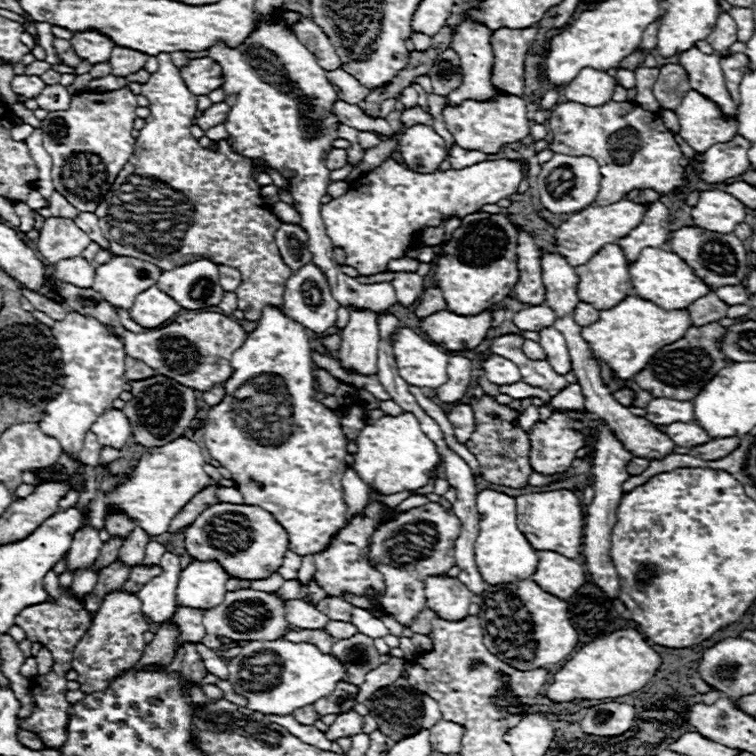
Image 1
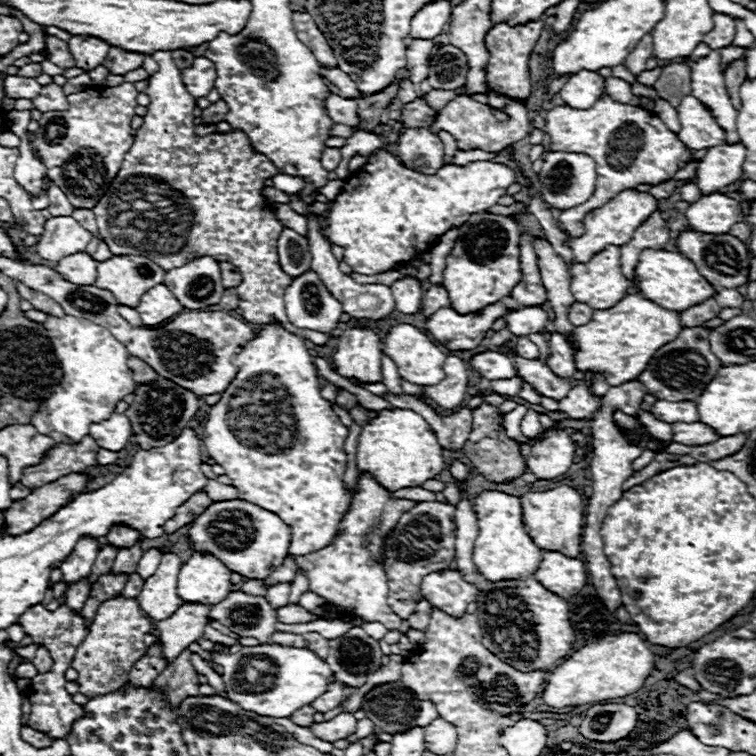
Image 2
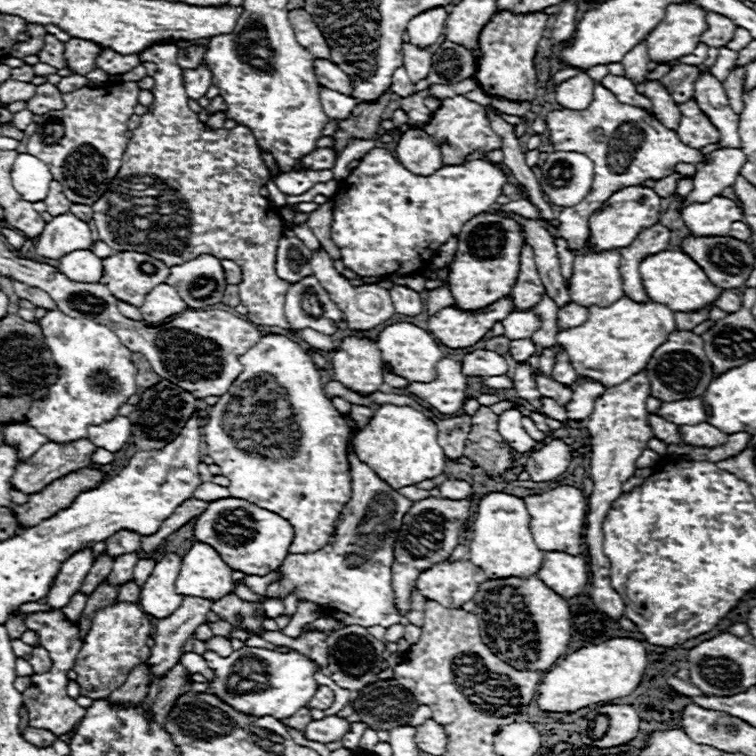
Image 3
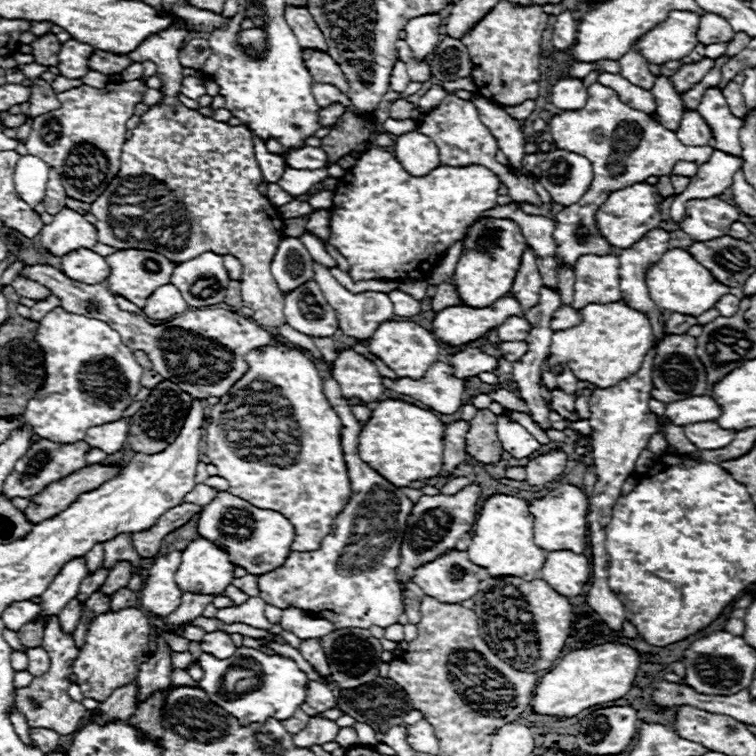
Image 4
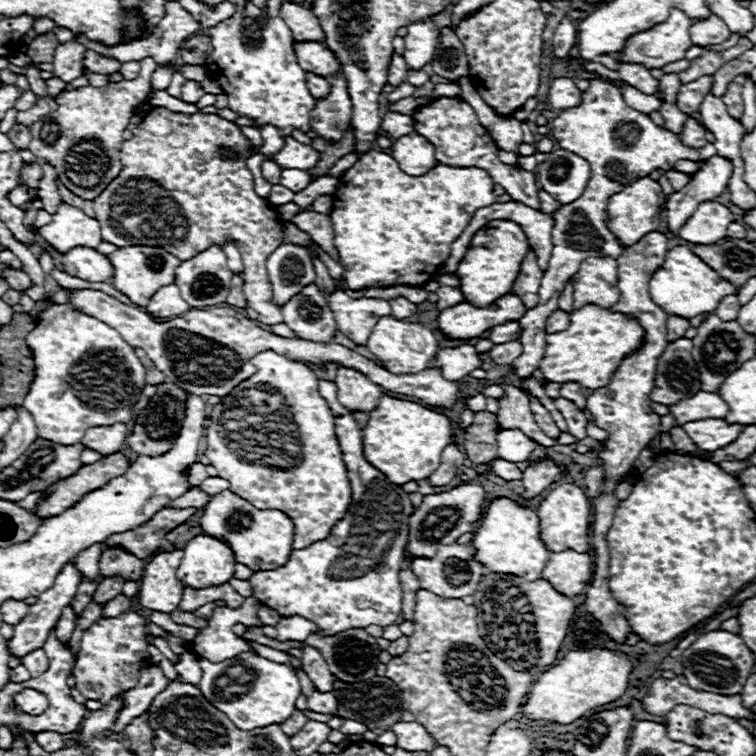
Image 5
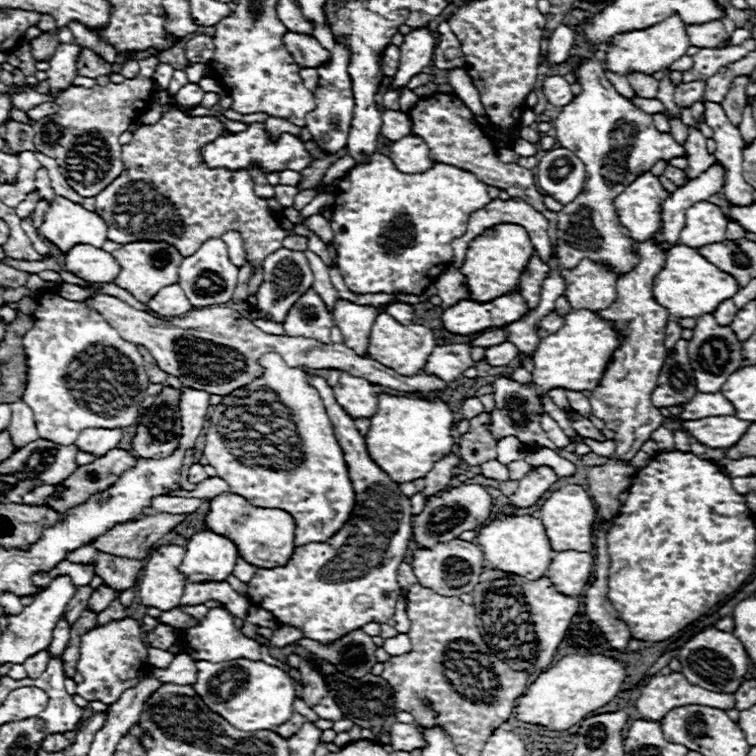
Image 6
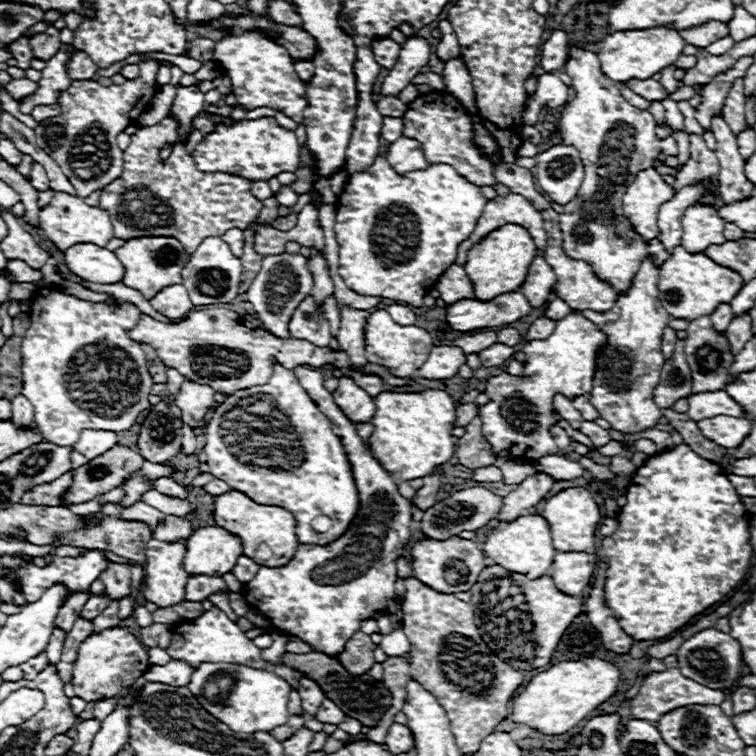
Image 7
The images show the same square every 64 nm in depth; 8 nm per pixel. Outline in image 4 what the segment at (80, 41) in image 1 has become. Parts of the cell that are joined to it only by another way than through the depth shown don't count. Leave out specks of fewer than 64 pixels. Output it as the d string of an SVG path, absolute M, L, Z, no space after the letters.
M68 40L60 46L58 52L58 70L64 78L82 78L90 68L88 68L88 58L94 52L92 46L82 44L78 40Z

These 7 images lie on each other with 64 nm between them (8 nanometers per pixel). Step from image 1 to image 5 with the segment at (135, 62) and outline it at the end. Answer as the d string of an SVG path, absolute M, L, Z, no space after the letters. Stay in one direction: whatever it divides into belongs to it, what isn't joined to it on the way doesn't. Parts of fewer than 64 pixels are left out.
M86 50L82 66L84 66L84 74L106 74L108 76L108 74L120 70L120 62L116 62L112 58L104 58L104 56L96 54L94 50Z

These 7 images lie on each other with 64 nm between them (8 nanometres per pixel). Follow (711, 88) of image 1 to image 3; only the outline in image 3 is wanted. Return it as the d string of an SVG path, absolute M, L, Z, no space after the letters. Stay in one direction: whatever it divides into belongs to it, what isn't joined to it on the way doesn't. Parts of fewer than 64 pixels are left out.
M710 48L706 62L702 64L706 68L704 76L696 80L694 88L694 98L698 102L698 108L708 114L710 122L716 126L720 134L720 148L740 148L740 138L738 138L738 114L732 112L724 86L722 82L714 80L708 72L708 68L716 62L718 58L718 48Z

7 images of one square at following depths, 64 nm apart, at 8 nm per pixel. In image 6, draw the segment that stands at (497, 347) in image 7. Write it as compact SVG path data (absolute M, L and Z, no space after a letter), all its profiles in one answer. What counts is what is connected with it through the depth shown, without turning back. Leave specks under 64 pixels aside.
M502 342L498 346L486 348L484 360L490 366L508 366L516 356L518 356L518 348L514 344L510 344L510 342Z

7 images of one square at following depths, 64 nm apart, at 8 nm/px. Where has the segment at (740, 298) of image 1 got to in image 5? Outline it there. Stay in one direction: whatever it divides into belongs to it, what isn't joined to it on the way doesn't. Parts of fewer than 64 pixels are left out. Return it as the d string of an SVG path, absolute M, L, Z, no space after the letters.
M726 296L726 298L722 298L722 302L714 310L714 314L718 314L718 318L722 318L724 322L730 322L730 320L736 320L738 310L740 310L740 304L738 304L736 296Z

